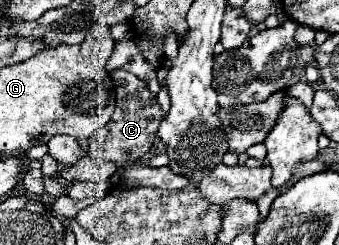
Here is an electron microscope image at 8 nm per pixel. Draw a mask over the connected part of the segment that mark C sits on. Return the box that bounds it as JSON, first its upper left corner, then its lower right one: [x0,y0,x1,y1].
[88,68,162,166]

